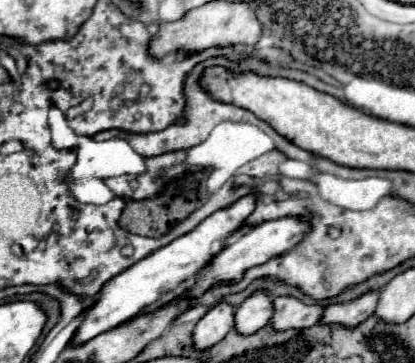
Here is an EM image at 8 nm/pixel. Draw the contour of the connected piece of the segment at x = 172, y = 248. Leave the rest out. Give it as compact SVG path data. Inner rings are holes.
M247 194L247 196L239 198L231 206L221 208L221 210L213 212L211 216L207 216L191 232L187 232L187 234L175 238L173 242L169 242L167 246L151 252L141 262L133 264L131 268L127 268L125 272L121 272L119 276L109 280L101 288L93 306L89 308L83 324L77 328L73 342L87 342L89 338L95 338L97 334L111 330L113 326L119 326L121 322L127 322L129 318L137 316L143 308L159 302L165 294L177 290L183 282L193 280L213 260L213 256L217 254L215 248L223 248L225 240L245 224L247 216L255 210L255 202L257 202L255 194Z

